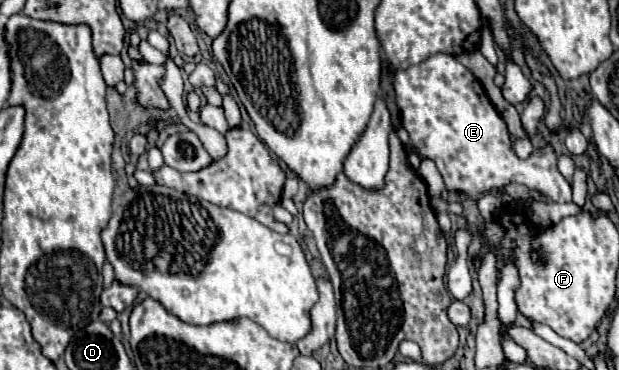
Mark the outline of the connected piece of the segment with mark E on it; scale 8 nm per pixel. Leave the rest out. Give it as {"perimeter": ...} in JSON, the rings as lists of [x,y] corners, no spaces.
{"perimeter":[[[433,55],[427,61],[395,73],[393,87],[401,109],[401,123],[411,143],[423,159],[431,159],[447,191],[463,193],[479,201],[489,191],[499,191],[509,183],[523,183],[557,203],[571,201],[572,188],[557,169],[557,157],[545,147],[529,159],[519,159],[511,147],[511,137],[503,117],[489,101],[479,79],[451,55]]]}

